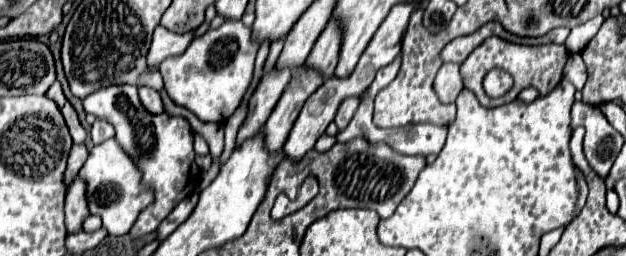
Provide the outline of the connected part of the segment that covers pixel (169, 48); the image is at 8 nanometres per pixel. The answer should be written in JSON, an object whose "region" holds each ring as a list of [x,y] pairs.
{"region":[[[157,26],[153,32],[149,56],[147,56],[149,66],[159,66],[169,56],[181,56],[193,38],[195,38],[195,30],[185,34],[175,34],[165,30],[163,26]]]}

